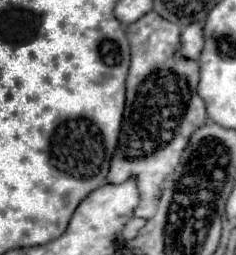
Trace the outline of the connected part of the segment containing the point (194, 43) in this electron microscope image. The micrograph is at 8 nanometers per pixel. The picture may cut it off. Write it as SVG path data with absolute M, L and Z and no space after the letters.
M194 23L188 25L182 31L182 49L180 55L188 57L188 59L198 59L202 53L202 23Z

